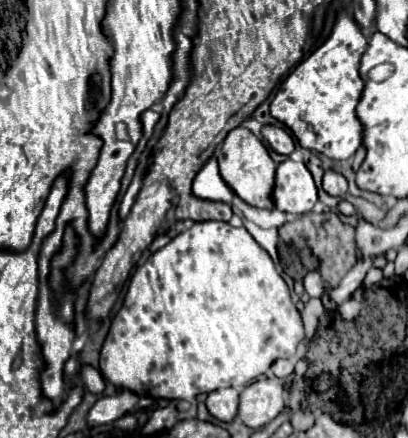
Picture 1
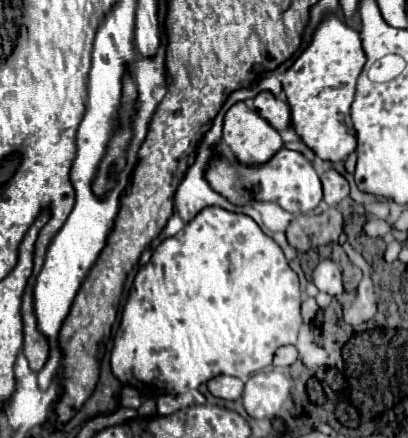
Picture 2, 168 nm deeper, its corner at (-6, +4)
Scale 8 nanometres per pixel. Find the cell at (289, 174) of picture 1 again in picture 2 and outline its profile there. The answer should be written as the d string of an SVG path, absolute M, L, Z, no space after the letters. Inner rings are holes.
M282 147L264 165L244 165L238 163L234 157L224 155L212 157L208 161L204 179L212 185L212 189L216 189L216 193L220 193L224 199L238 207L250 205L250 201L272 201L288 213L304 213L316 209L322 201L322 185L318 173L302 153L290 151L286 147Z

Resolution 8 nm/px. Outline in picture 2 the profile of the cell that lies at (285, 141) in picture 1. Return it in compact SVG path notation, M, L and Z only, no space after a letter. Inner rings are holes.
M260 91L254 99L248 99L248 105L278 131L290 129L290 109L284 99L272 95L270 91Z

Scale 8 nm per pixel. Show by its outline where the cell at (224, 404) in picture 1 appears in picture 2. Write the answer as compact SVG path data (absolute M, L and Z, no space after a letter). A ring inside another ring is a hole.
M218 375L218 377L210 379L206 385L212 395L228 399L228 401L240 399L242 391L244 391L244 381L238 377L230 377L230 375Z

